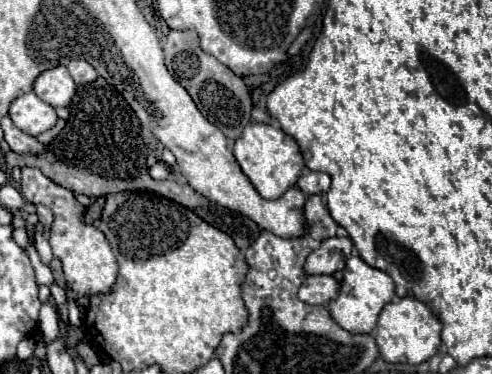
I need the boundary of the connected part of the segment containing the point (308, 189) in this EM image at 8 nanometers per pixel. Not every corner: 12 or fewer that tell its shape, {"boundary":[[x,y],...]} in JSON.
{"boundary":[[305,172],[297,186],[305,196],[329,190],[325,172]]}

